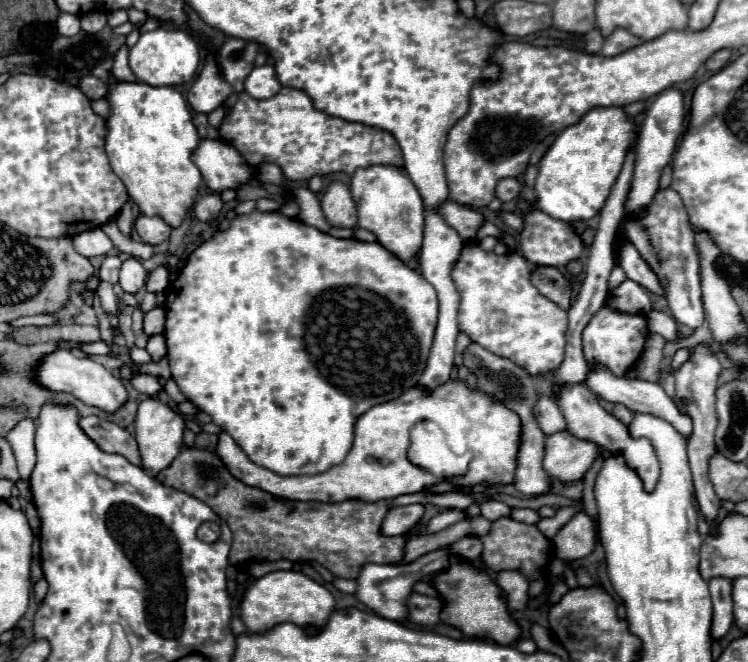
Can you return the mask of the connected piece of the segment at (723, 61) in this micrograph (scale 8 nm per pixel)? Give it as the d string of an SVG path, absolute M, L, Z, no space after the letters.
M718 50L718 52L714 52L714 54L706 60L706 68L712 70L712 72L718 72L720 68L724 68L724 66L728 64L730 54L732 54L730 50Z

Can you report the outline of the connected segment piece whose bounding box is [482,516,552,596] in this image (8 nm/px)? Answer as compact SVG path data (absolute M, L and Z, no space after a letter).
M508 516L498 518L496 522L492 522L492 530L490 534L482 536L484 542L484 552L482 552L482 560L484 564L498 572L498 570L520 570L522 574L528 576L530 580L530 596L538 596L544 586L544 566L548 564L550 556L552 556L552 544L548 538L544 538L536 526L532 524L524 524L524 522L516 522Z

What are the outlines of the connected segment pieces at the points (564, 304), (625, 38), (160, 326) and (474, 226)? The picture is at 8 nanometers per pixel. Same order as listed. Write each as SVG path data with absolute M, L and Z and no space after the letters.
M536 266L530 274L530 282L542 296L558 304L562 310L570 310L574 288L572 280L564 272L554 266Z
M616 28L616 30L604 40L602 54L604 54L604 56L616 56L616 54L622 54L622 52L626 52L626 50L630 50L630 48L640 46L642 42L644 42L642 38L630 34L628 30Z
M154 308L144 316L144 332L148 336L152 334L164 334L166 330L166 312L162 308Z
M446 202L444 204L444 220L466 240L472 242L476 240L478 230L484 224L484 216L468 206L460 206L456 202Z

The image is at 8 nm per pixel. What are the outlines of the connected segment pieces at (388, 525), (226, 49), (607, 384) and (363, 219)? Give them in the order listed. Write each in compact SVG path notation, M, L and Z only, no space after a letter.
M422 504L390 508L386 518L382 520L380 532L384 536L402 536L422 518L422 514L424 514L424 506Z
M226 38L226 42L218 50L222 74L226 82L234 88L234 92L244 90L244 80L254 68L256 54L258 54L258 44L240 38Z
M598 364L594 370L590 370L586 384L588 384L588 388L594 394L598 394L600 398L604 398L608 402L620 402L626 408L630 408L634 414L652 414L652 416L658 416L658 418L670 422L684 438L690 438L692 436L692 430L694 428L692 428L690 414L682 412L678 408L676 398L670 398L664 392L664 388L660 384L656 384L656 382L646 382L646 380L636 380L636 378L616 378L608 368L604 368L604 366Z
M394 166L360 168L352 176L350 190L358 208L358 226L374 232L378 244L382 244L388 252L398 256L402 262L414 258L422 242L424 214L422 214L422 198L414 188L412 180L406 176L406 172Z

